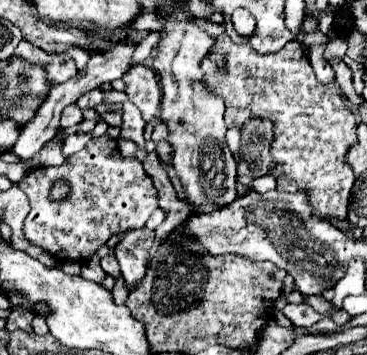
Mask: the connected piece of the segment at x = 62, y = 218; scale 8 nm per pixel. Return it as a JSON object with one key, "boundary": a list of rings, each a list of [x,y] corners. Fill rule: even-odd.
{"boundary":[[[109,135],[91,139],[79,153],[69,155],[65,163],[59,167],[37,167],[29,171],[19,181],[19,189],[29,197],[31,205],[31,213],[27,215],[23,225],[23,235],[27,237],[29,243],[39,245],[57,261],[89,261],[107,243],[111,235],[123,233],[133,227],[143,227],[149,215],[157,209],[157,191],[153,187],[151,177],[145,173],[141,161],[135,157],[123,157],[117,149],[115,139],[111,139]],[[57,179],[67,181],[71,187],[69,197],[63,201],[49,199],[51,185]]]}

